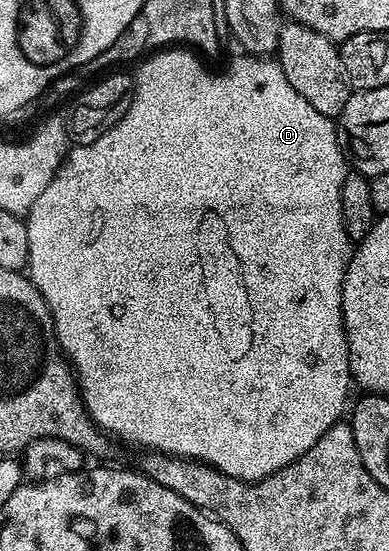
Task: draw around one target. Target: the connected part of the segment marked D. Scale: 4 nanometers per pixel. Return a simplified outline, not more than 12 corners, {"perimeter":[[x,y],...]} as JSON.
{"perimeter":[[134,71],[25,215],[100,430],[260,482],[348,409],[349,163]]}

